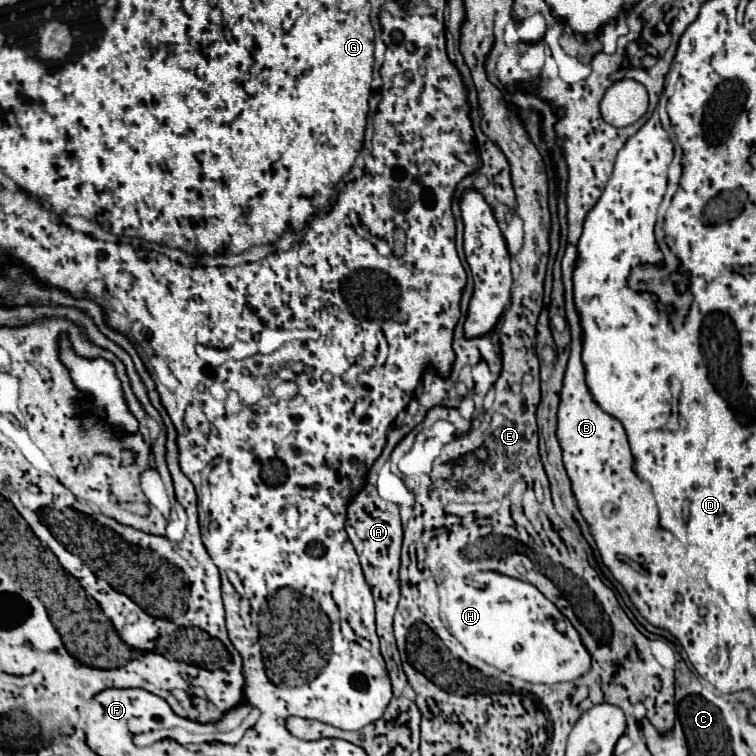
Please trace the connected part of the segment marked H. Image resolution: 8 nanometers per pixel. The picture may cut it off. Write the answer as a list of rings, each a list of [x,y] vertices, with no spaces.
[[[478,571],[466,579],[442,577],[446,599],[440,619],[470,655],[528,683],[574,681],[590,671],[590,655],[570,621],[534,585],[502,575]]]

